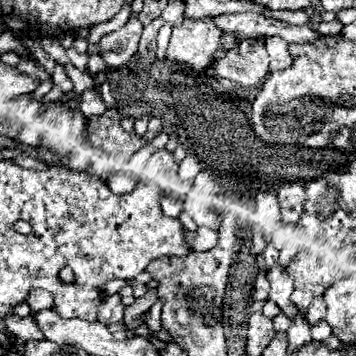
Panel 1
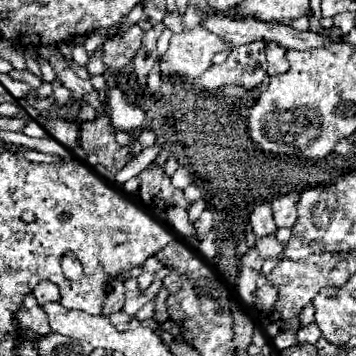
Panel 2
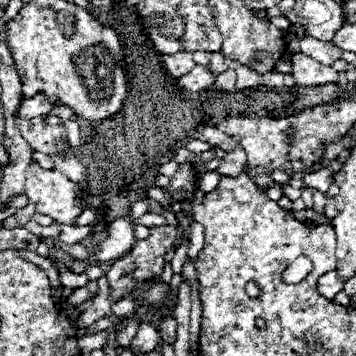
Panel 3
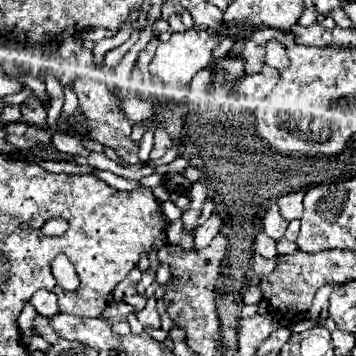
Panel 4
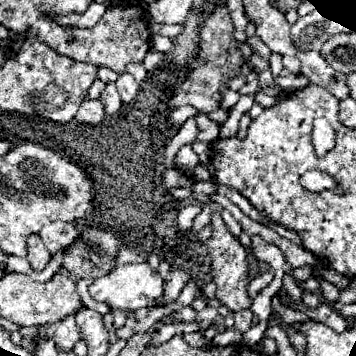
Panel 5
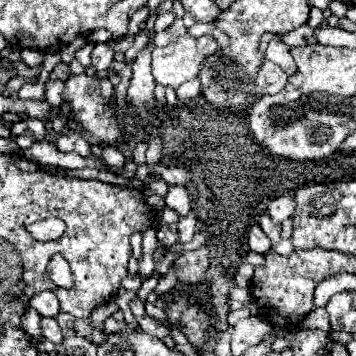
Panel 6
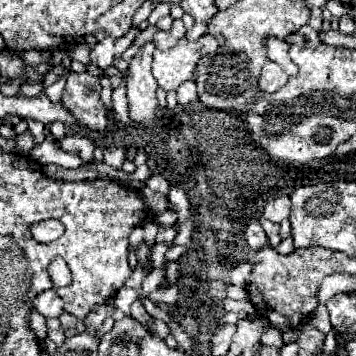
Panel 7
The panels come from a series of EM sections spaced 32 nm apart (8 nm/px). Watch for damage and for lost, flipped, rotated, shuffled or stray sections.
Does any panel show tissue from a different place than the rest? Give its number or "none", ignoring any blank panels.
none

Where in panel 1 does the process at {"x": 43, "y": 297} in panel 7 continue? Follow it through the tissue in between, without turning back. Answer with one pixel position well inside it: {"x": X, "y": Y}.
{"x": 39, "y": 300}

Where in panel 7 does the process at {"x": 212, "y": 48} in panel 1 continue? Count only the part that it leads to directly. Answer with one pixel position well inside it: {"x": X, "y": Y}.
{"x": 171, "y": 68}

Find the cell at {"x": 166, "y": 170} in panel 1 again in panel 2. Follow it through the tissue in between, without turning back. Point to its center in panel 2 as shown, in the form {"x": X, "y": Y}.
{"x": 155, "y": 189}

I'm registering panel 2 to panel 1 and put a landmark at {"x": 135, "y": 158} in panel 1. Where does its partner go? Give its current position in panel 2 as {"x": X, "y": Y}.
{"x": 127, "y": 168}

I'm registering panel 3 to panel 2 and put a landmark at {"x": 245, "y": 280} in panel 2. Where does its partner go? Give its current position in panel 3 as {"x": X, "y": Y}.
{"x": 250, "y": 80}

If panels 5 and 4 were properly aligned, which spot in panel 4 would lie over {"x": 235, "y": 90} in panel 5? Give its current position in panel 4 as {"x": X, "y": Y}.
{"x": 162, "y": 281}

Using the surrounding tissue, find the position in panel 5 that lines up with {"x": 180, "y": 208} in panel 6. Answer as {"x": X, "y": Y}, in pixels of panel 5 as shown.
{"x": 187, "y": 149}

